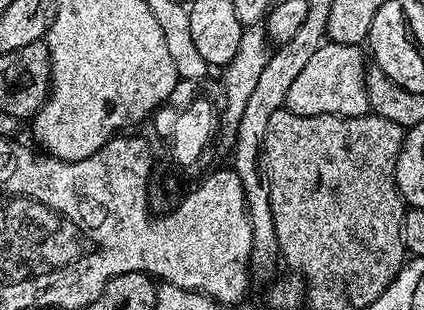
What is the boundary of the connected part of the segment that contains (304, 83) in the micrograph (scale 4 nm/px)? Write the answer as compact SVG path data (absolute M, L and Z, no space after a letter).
M326 42L306 62L306 67L299 72L298 78L294 78L290 86L290 94L286 94L284 107L294 114L303 116L317 116L318 114L330 114L331 116L366 116L369 115L368 95L366 94L366 63L365 53L354 44L334 44Z

